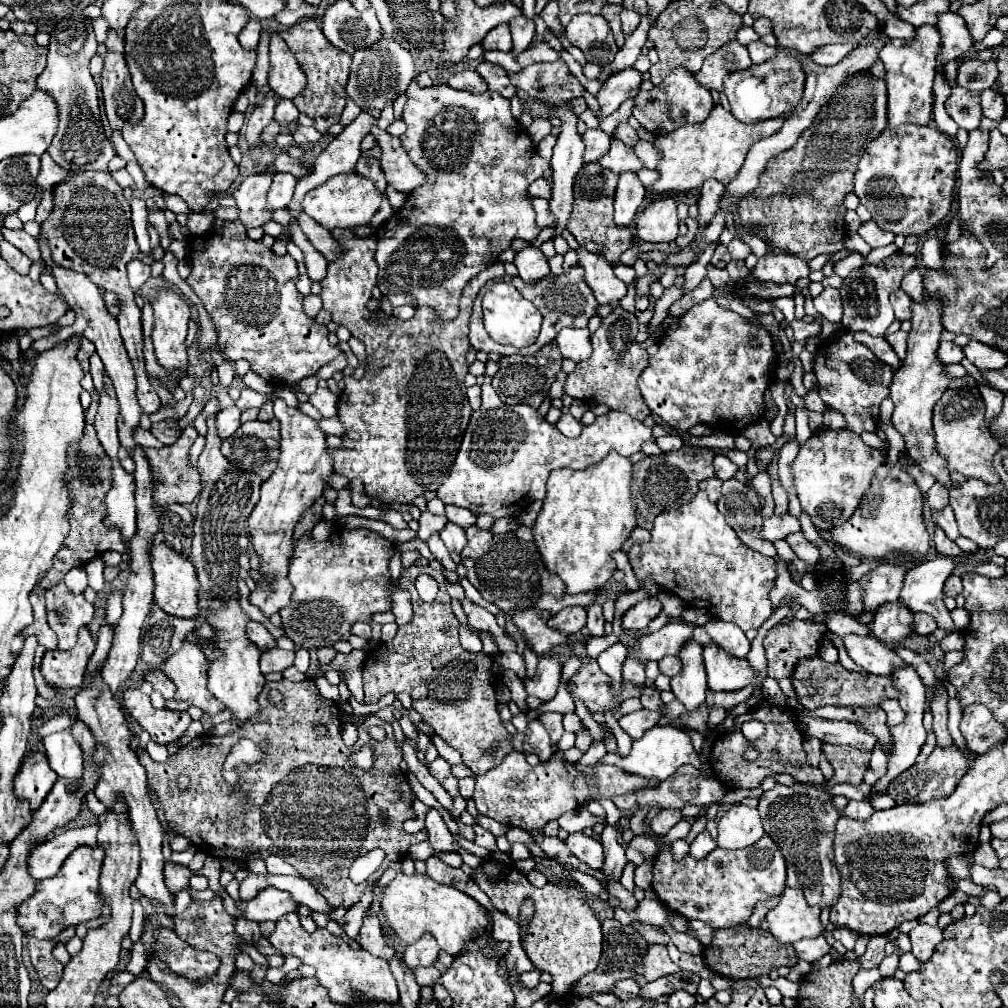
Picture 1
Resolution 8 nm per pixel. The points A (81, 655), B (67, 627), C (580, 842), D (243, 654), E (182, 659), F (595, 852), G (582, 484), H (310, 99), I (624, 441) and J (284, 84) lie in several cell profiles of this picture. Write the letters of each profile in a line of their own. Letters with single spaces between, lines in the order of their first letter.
A
B
C F
D
E
G
H
I
J

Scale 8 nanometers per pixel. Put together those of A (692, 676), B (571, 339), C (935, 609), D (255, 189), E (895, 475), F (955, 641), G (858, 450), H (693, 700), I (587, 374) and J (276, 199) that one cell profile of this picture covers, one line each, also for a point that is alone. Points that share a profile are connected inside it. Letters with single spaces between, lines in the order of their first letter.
A H
B
C
D
E
F
G
I
J

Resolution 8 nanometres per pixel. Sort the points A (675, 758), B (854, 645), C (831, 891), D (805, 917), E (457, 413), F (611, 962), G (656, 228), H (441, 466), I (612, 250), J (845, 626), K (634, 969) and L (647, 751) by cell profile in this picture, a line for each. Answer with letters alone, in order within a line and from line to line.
A L
B
C
D
E H
F K
G
I
J

